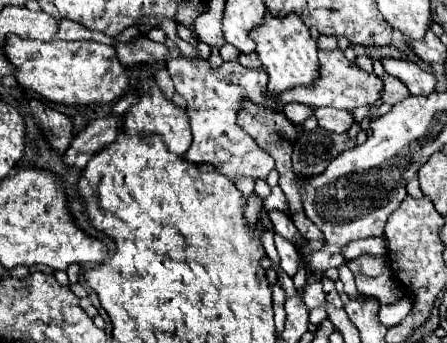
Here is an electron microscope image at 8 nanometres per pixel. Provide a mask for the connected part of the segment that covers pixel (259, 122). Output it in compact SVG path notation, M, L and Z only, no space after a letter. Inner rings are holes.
M244 100L244 108L238 112L238 124L256 140L256 144L266 150L274 160L276 160L276 170L280 174L280 186L286 194L286 200L294 200L294 198L300 198L300 188L298 188L298 180L292 172L292 162L290 162L290 154L292 154L292 146L296 144L296 138L298 138L298 130L296 126L284 116L284 114L276 114L272 110L266 110L266 108L260 108L248 100ZM276 130L286 130L286 138L280 140L276 136Z

